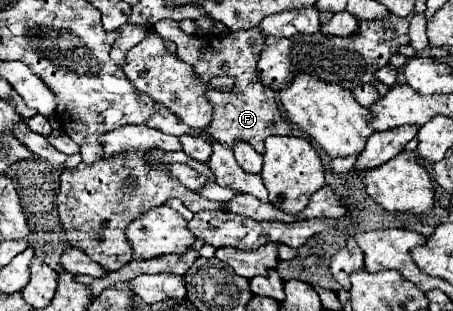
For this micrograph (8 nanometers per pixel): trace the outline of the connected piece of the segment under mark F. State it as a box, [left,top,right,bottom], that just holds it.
[155,20,291,154]

